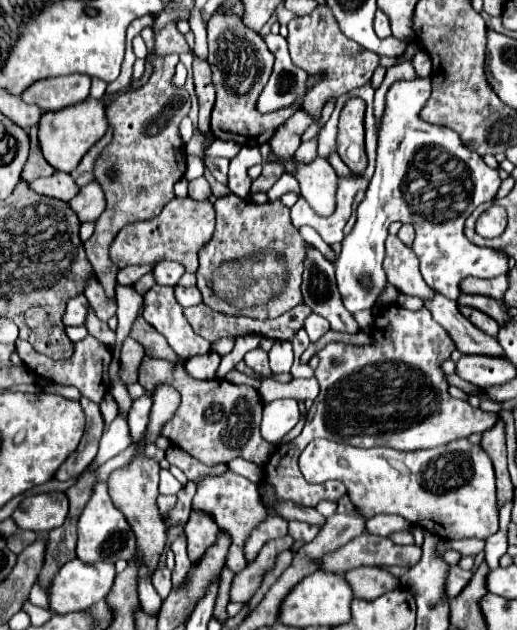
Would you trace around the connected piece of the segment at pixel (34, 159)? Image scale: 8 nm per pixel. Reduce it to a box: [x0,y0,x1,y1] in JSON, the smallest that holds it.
[21,127,55,181]

